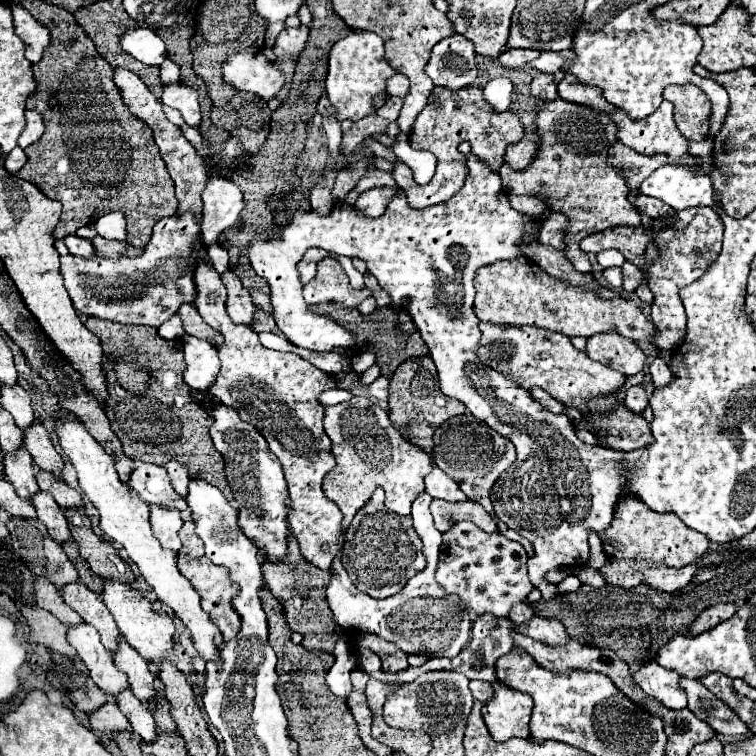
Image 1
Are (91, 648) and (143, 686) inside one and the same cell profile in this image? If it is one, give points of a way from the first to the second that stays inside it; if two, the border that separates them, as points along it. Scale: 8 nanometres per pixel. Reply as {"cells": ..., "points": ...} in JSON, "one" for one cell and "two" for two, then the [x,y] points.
{"cells":"two","points":[[112,652],[113,661],[115,662],[115,665],[127,676],[129,688]]}

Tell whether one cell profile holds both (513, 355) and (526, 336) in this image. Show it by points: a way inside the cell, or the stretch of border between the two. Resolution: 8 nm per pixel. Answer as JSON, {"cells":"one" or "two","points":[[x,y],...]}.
{"cells":"one","points":[[523,349]]}

